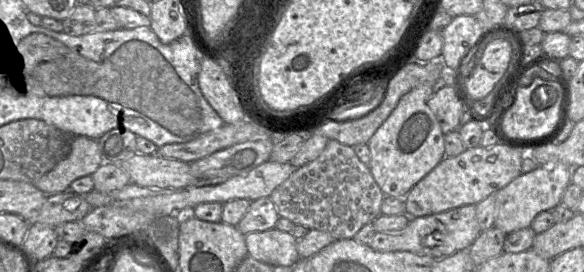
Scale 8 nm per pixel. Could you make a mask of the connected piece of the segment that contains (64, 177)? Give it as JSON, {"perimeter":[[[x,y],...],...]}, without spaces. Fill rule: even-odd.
{"perimeter":[[[74,136],[69,154],[32,184],[46,195],[62,193],[69,190],[73,181],[91,176],[102,164],[98,140]]]}

